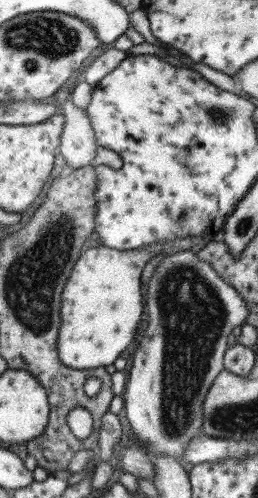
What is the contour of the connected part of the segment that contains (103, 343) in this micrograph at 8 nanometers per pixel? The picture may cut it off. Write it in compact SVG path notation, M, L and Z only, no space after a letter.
M177 238L169 248L147 246L131 250L115 250L109 247L89 247L77 258L67 284L61 292L59 332L57 332L57 356L63 366L75 370L87 370L109 366L129 346L135 334L143 308L143 294L139 290L139 278L147 260L153 256L177 248L198 249L210 239Z

